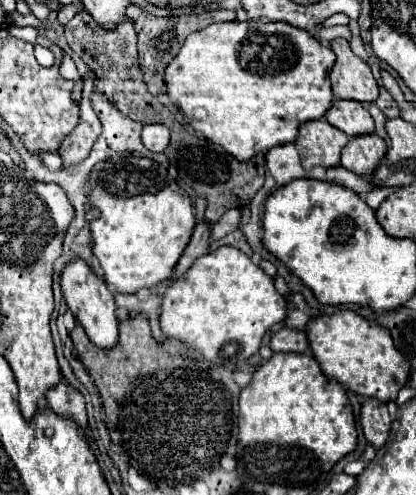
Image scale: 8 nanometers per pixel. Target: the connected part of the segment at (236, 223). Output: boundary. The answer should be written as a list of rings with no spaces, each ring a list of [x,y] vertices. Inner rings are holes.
[[[228,209],[222,217],[220,217],[220,221],[212,225],[210,237],[211,239],[220,239],[220,237],[224,237],[224,235],[228,235],[230,231],[234,231],[234,229],[238,229],[240,227],[240,209]]]

